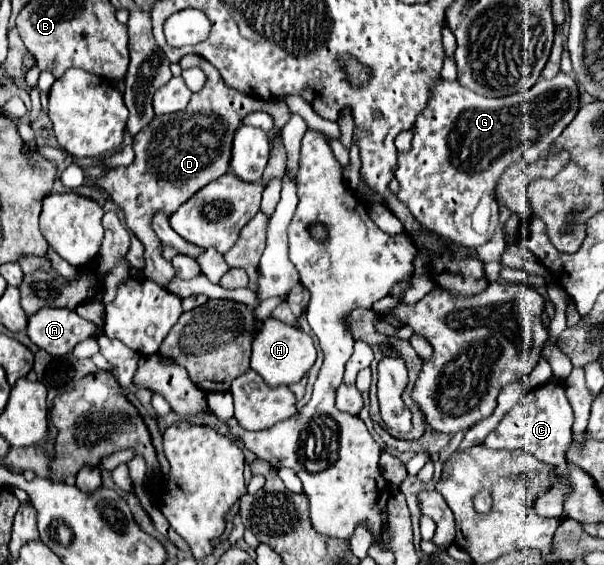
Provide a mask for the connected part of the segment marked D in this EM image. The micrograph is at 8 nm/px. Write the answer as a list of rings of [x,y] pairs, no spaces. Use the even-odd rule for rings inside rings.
[[[199,61],[201,71],[207,81],[201,91],[193,93],[187,109],[163,117],[153,117],[151,125],[143,127],[133,137],[135,161],[129,167],[113,167],[95,179],[95,185],[105,191],[113,203],[125,213],[127,227],[137,235],[137,239],[145,245],[145,269],[143,275],[153,279],[161,287],[165,287],[175,269],[171,261],[163,259],[163,249],[159,237],[151,229],[151,217],[155,213],[167,213],[171,217],[175,209],[193,197],[195,191],[219,179],[229,171],[231,163],[231,141],[235,129],[241,125],[243,117],[251,111],[267,111],[275,119],[275,127],[283,127],[289,119],[289,109],[283,101],[261,101],[245,93],[237,93],[237,89],[229,89],[221,79],[219,71],[207,61]]]

